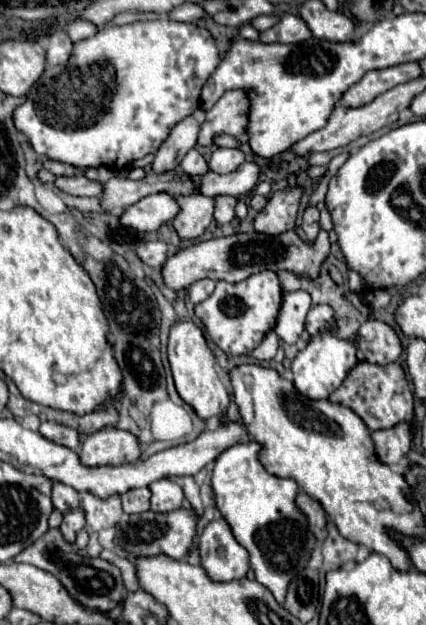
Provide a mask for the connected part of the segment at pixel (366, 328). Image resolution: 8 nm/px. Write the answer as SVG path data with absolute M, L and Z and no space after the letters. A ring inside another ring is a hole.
M366 320L354 334L354 340L358 344L356 356L360 362L386 366L396 362L402 354L396 332L380 320Z

